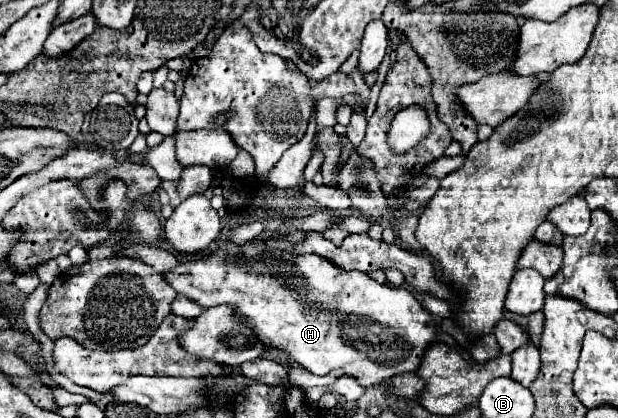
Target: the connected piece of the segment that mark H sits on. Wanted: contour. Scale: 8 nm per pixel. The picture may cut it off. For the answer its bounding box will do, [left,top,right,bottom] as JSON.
[166,242,438,386]

